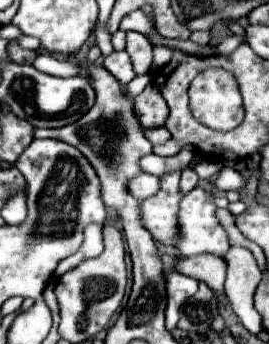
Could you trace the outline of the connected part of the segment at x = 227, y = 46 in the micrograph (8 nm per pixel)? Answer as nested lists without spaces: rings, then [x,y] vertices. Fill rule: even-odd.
[[[230,35],[230,37],[226,37],[220,45],[218,45],[218,49],[216,49],[216,53],[230,53],[230,51],[234,51],[234,49],[238,49],[242,43],[244,43],[246,39],[244,37],[240,37],[240,35]]]

